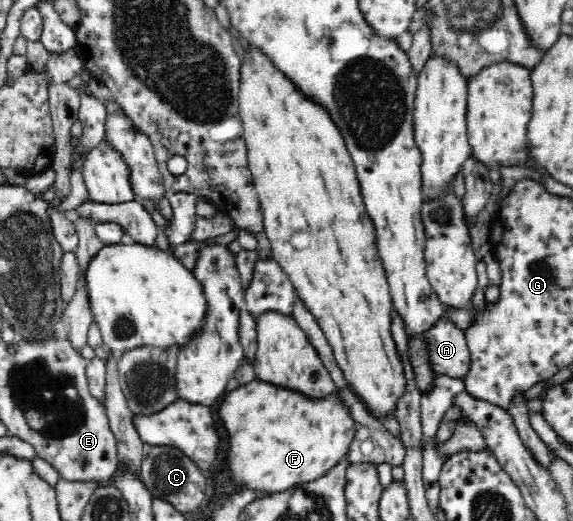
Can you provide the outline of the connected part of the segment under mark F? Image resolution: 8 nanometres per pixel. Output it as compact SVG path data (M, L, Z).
M255 379L243 387L237 387L225 397L219 409L219 417L225 423L231 443L227 463L233 475L243 485L265 489L265 495L283 492L287 488L292 490L297 484L323 477L331 467L346 458L356 437L356 419L337 387L325 397L308 397L297 388L287 388L275 382Z

